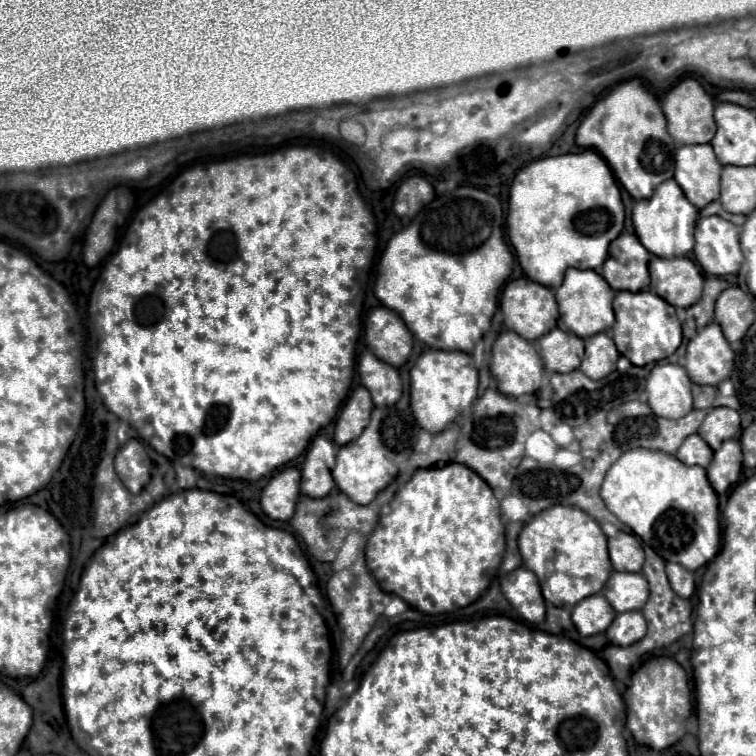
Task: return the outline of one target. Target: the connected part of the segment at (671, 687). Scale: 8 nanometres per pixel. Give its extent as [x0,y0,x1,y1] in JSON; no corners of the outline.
[625,657,691,749]

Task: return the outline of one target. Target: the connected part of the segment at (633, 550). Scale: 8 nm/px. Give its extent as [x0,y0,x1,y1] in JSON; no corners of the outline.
[609,531,645,571]

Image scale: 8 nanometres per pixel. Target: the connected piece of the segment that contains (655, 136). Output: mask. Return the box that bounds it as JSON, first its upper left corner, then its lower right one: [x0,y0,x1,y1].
[575,79,675,199]

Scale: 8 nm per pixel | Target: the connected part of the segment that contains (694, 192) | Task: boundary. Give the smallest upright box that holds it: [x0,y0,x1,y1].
[675,143,721,209]

